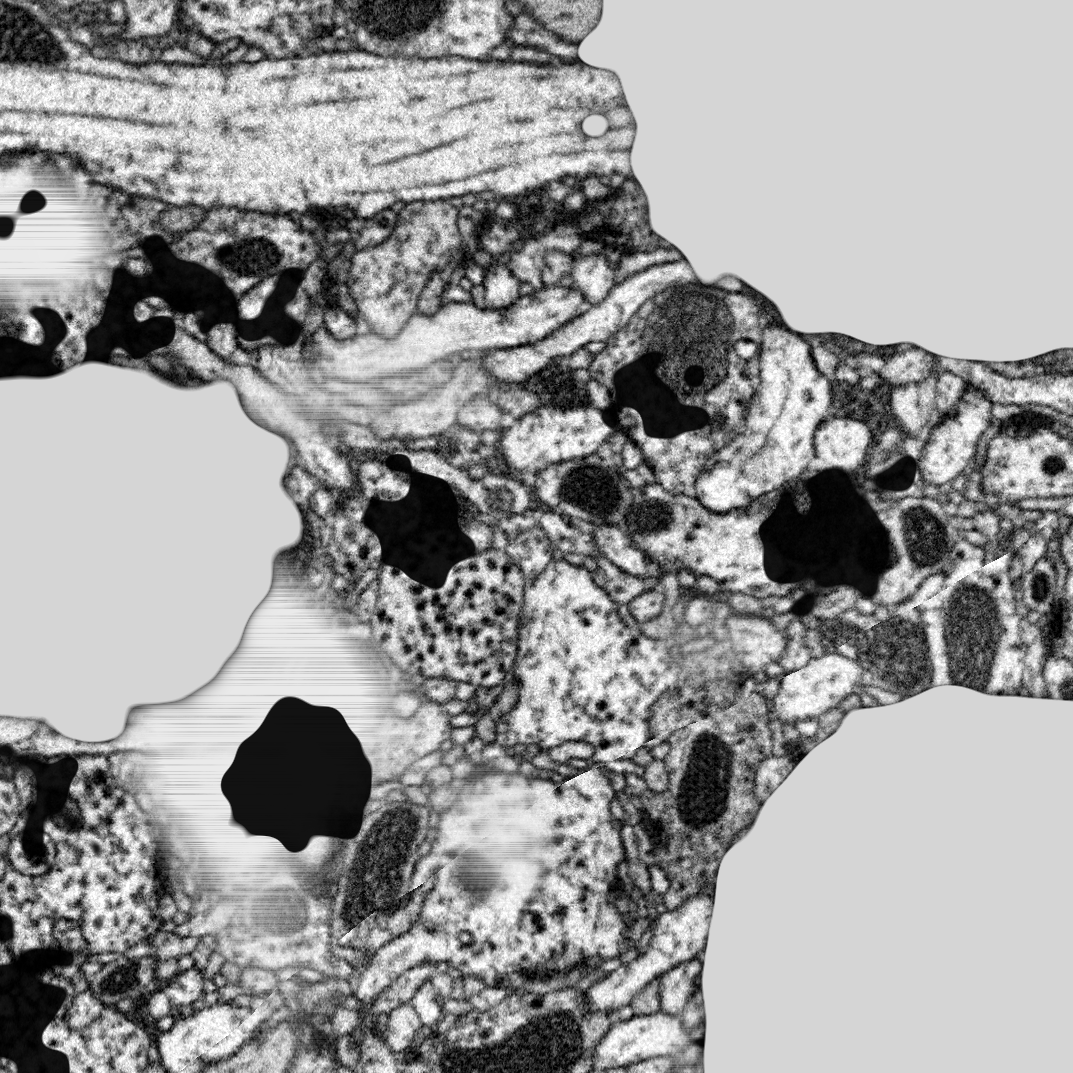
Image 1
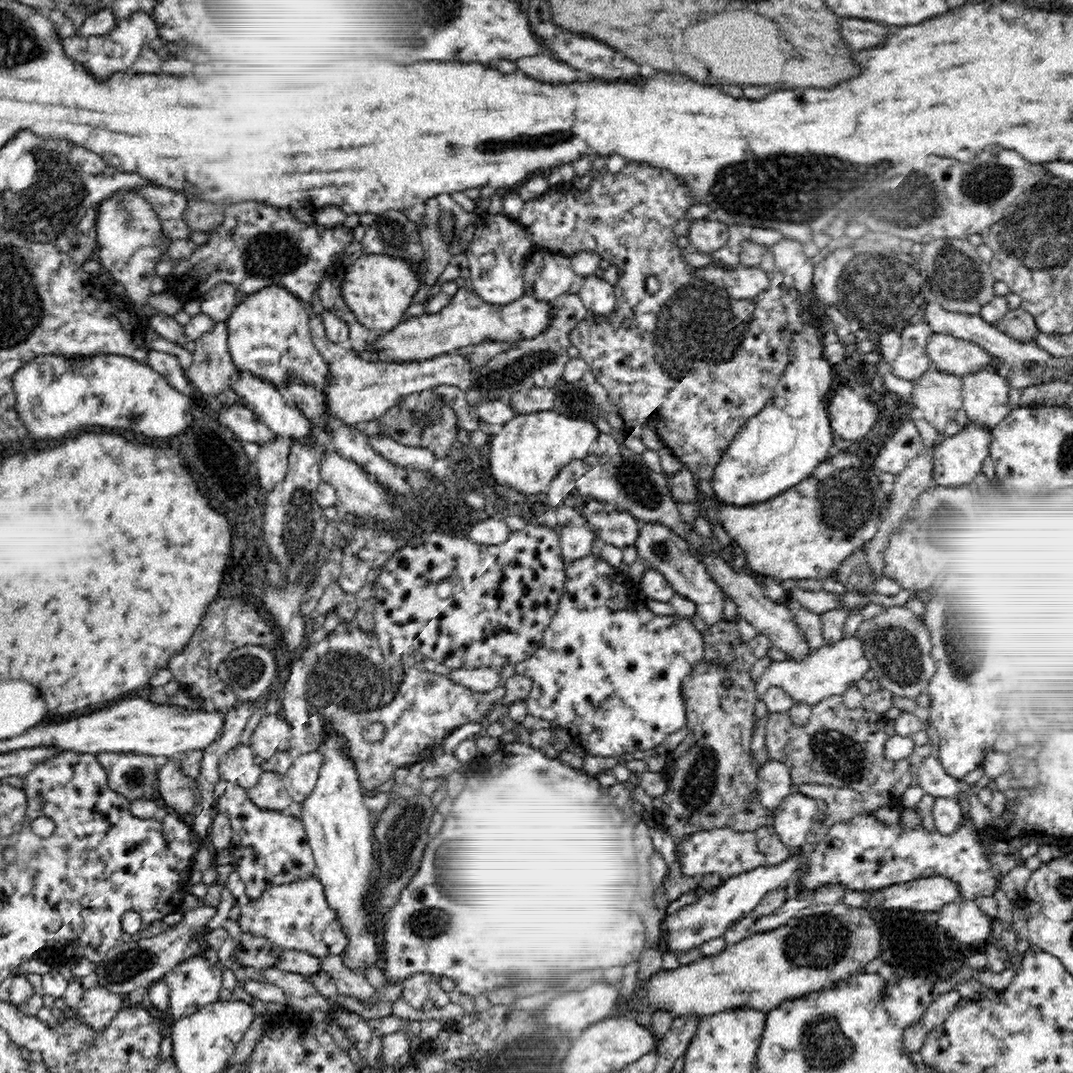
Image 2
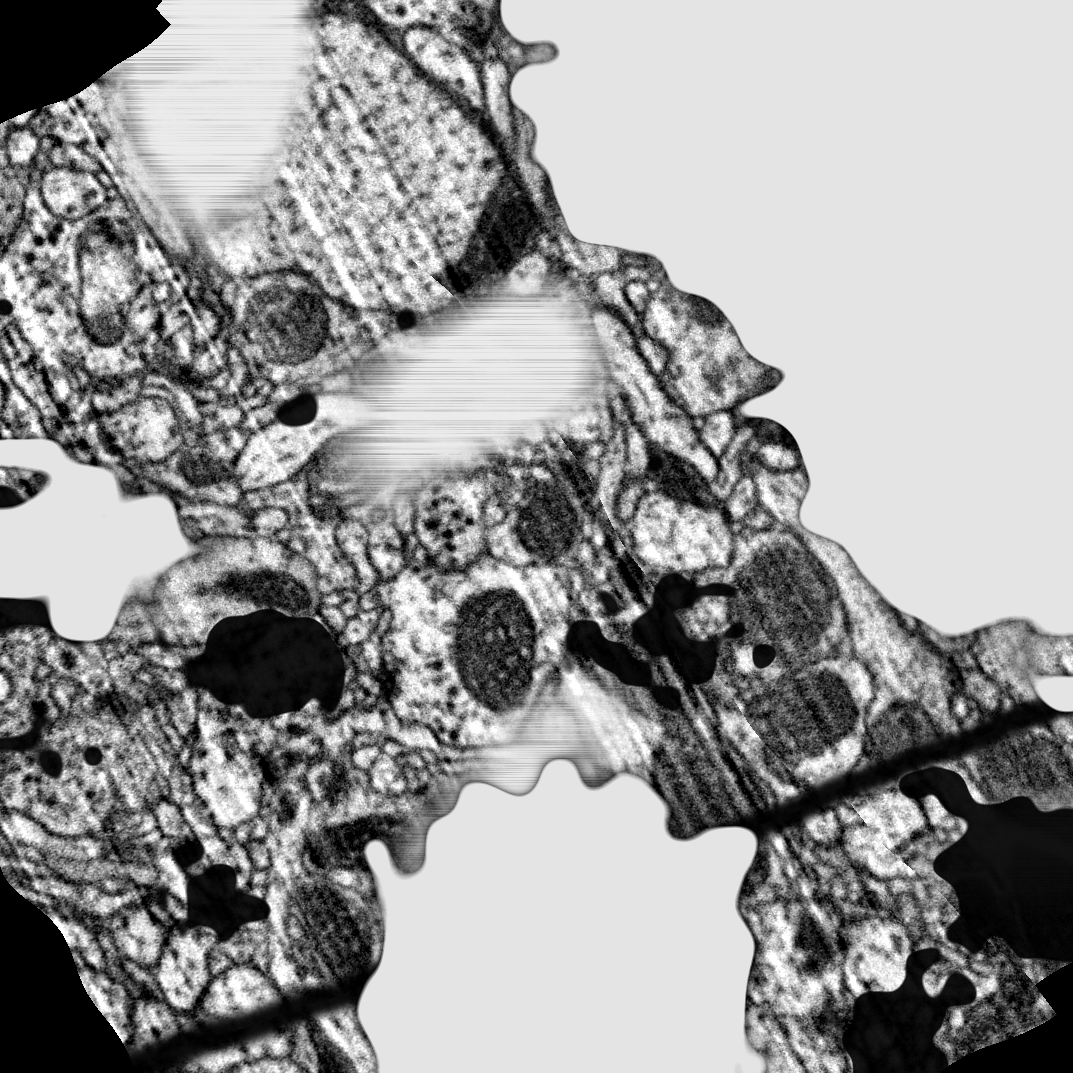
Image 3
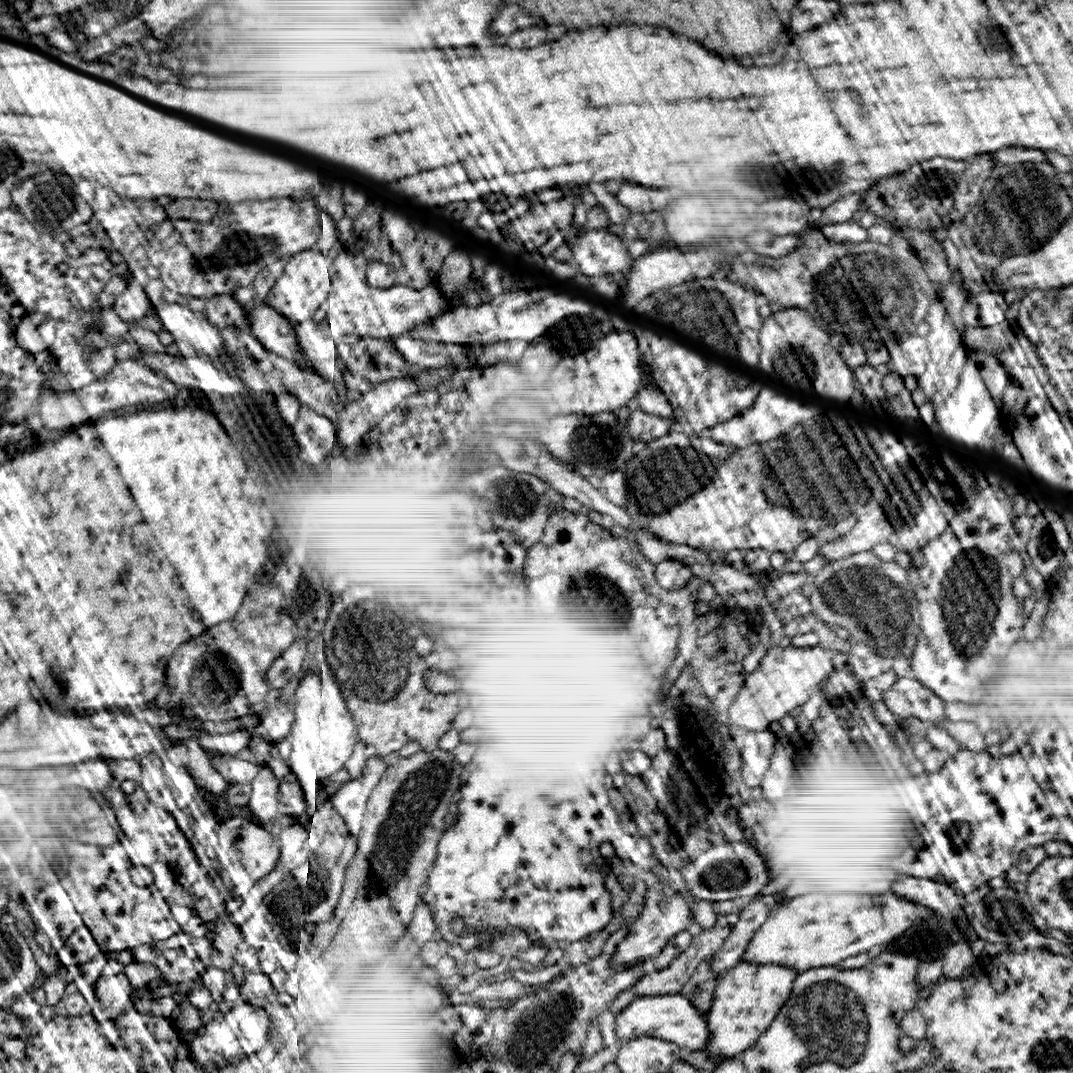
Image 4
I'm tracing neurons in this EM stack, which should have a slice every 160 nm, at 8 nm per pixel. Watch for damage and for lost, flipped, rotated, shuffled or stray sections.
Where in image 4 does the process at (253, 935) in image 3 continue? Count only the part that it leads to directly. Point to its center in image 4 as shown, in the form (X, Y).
(701, 989)

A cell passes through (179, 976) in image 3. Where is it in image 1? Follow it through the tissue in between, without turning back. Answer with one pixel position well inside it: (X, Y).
(632, 1041)

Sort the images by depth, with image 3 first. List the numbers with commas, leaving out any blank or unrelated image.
3, 4, 1, 2

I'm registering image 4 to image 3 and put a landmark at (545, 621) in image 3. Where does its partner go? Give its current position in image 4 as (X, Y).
(590, 541)

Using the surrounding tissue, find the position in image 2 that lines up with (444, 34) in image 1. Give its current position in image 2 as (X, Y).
(447, 35)

